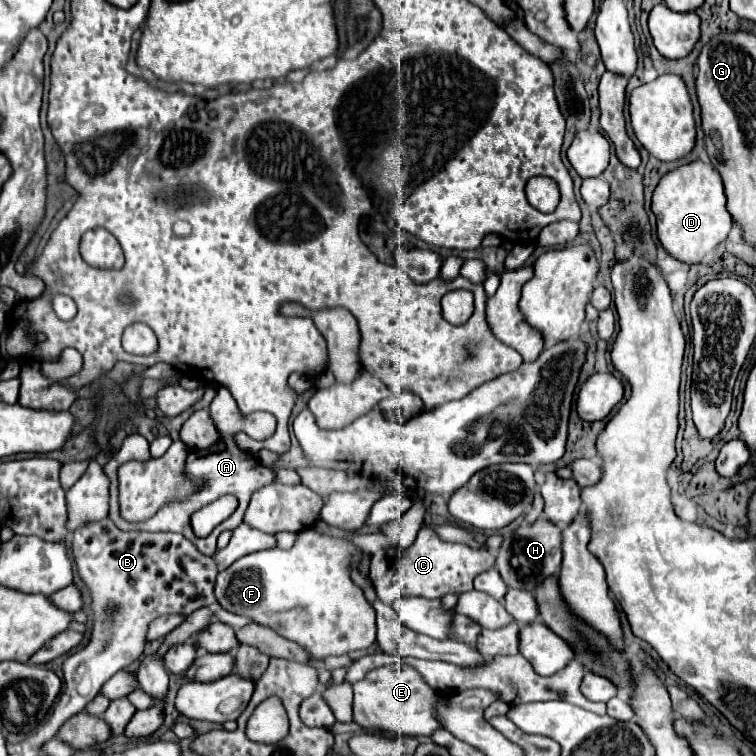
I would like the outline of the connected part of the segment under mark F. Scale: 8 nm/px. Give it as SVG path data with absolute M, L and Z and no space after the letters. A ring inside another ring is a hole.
M304 529L288 551L274 547L250 553L236 561L236 565L220 571L214 595L226 611L274 629L284 639L296 641L316 659L344 655L368 649L376 641L374 607L350 579L354 567L366 573L368 565L370 557L354 543Z

